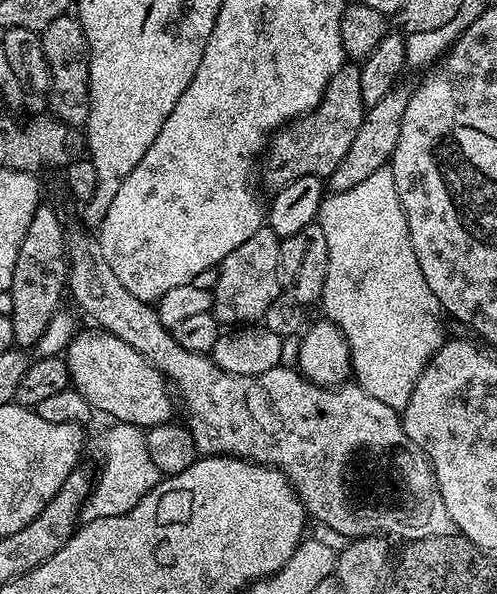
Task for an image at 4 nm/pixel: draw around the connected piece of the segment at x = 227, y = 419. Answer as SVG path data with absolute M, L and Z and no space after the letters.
M72 232L67 243L70 297L72 295L95 320L92 322L98 328L129 343L133 351L145 355L147 362L167 378L181 402L181 409L187 412L185 424L200 454L242 457L245 461L279 469L287 475L308 514L314 520L316 517L325 528L347 537L343 539L386 535L391 539L400 537L400 542L406 543L456 532L449 511L445 511L431 460L413 439L409 439L409 435L405 435L402 416L393 407L373 399L369 391L354 383L330 387L315 385L298 368L286 369L283 363L276 369L261 371L261 375L233 375L211 360L208 354L185 351L161 323L156 306L129 295L129 291L121 287L121 279L113 275L113 267L105 263L98 240L90 232L82 232Z

